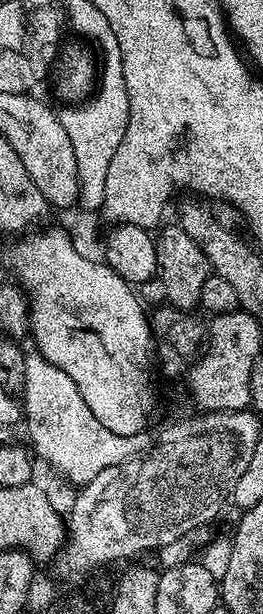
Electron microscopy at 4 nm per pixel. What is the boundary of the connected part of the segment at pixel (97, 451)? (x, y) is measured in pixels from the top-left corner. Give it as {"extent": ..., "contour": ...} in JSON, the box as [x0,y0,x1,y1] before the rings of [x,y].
{"extent":[23,357,137,485],"contour":[[[40,357],[30,358],[26,365],[26,377],[25,377],[25,387],[23,390],[23,411],[27,416],[27,423],[29,419],[30,427],[29,431],[34,435],[35,438],[41,439],[41,455],[45,459],[49,459],[49,463],[57,471],[62,471],[71,482],[77,483],[76,485],[86,484],[93,480],[99,473],[103,473],[103,469],[111,469],[115,465],[124,463],[132,458],[133,447],[137,447],[137,439],[134,435],[131,437],[122,437],[122,439],[113,439],[113,433],[108,431],[103,424],[98,421],[91,413],[91,409],[87,409],[87,405],[83,401],[83,397],[79,393],[79,389],[75,385],[75,381],[71,381],[71,377],[67,377],[67,373],[63,373],[63,369],[59,369],[55,365],[51,365],[47,360]]]}

